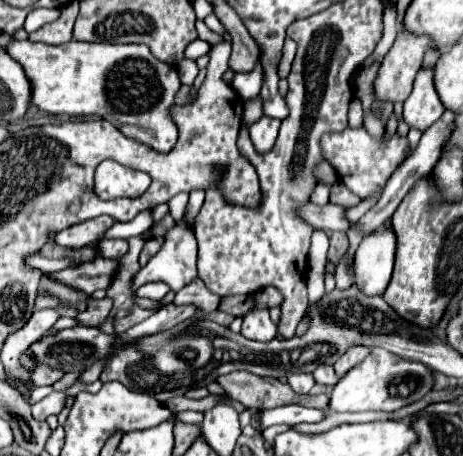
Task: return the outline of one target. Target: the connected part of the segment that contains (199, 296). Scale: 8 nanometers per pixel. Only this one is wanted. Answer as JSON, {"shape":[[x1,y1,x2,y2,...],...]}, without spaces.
{"shape":[[199,278,193,280,193,284,187,284,181,292,177,292,177,294,175,294,175,300,173,300,175,306,193,304,193,306,197,308,197,316,193,316,195,320,201,320,201,318,207,316,209,312,217,310,217,308,219,308,219,302,221,302,221,298,219,298,217,294,209,292]]}

